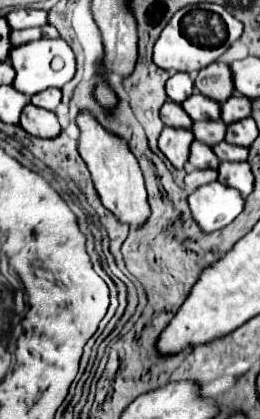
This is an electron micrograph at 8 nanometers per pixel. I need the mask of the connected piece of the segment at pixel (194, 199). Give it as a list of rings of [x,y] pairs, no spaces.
[[[217,181],[195,189],[187,197],[187,203],[195,223],[205,233],[227,227],[243,211],[243,197],[235,189],[225,187]]]

